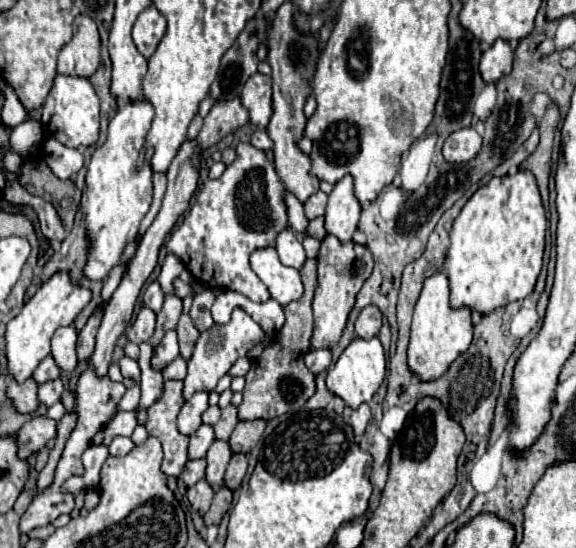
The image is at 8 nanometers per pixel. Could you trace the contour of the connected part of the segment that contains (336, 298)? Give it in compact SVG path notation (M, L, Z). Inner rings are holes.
M326 235L322 239L322 247L318 253L318 289L314 295L314 331L310 337L310 349L330 349L334 347L342 331L346 327L348 315L354 307L356 293L370 277L374 267L372 253L364 245L356 245L352 241L340 243L336 237Z

